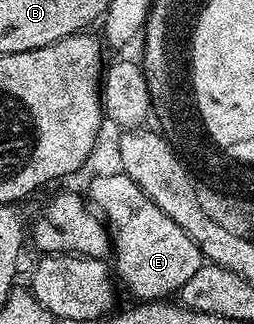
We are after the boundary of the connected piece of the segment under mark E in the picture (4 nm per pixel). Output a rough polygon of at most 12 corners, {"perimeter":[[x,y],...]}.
{"perimeter":[[125,172],[88,200],[113,275],[146,302],[173,297],[204,257]]}

